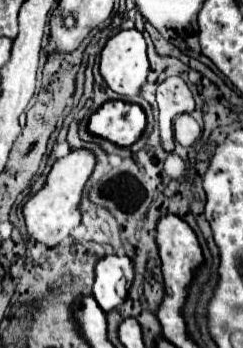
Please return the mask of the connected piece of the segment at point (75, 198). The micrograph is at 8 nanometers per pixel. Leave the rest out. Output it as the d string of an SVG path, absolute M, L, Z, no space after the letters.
M75 149L51 167L45 187L37 195L33 195L23 207L27 233L33 241L43 241L47 247L55 247L63 243L71 235L71 231L81 223L83 189L95 169L95 163L97 159L91 149Z

